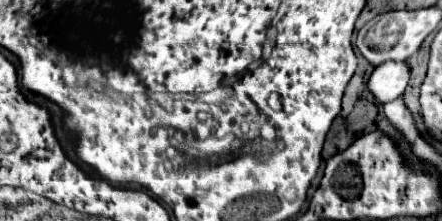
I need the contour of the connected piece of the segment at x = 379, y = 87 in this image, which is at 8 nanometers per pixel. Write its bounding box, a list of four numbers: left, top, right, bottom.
[367,61,409,105]

